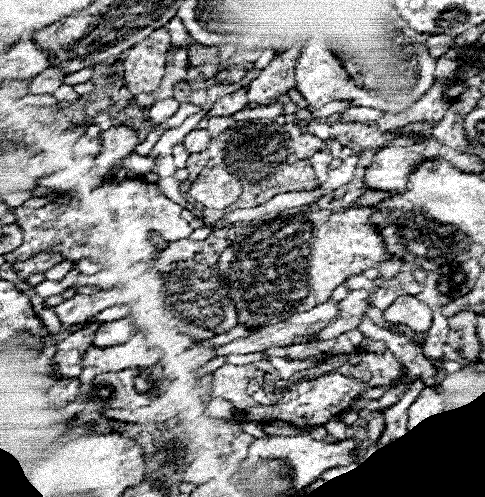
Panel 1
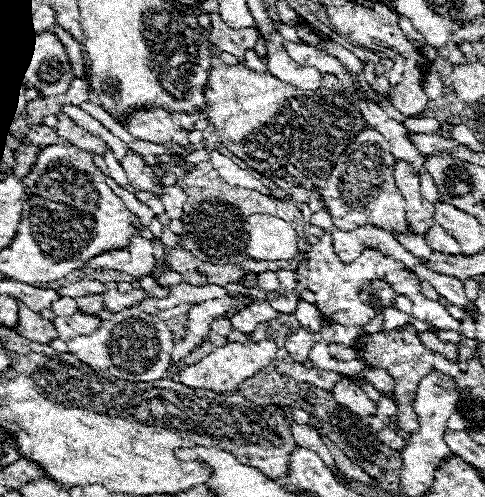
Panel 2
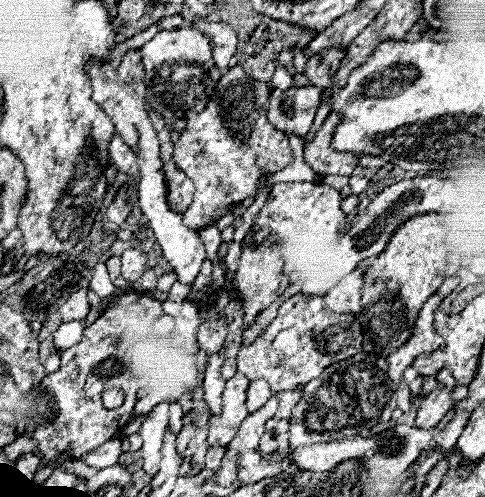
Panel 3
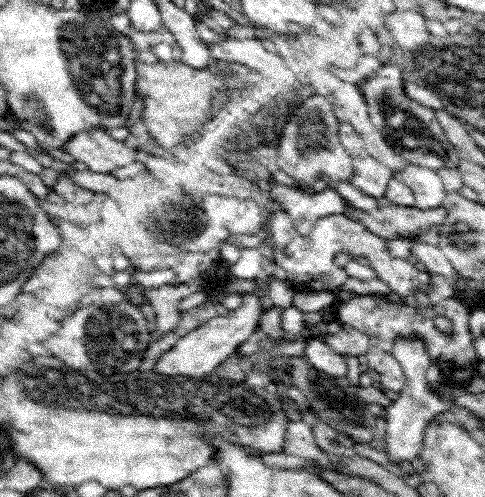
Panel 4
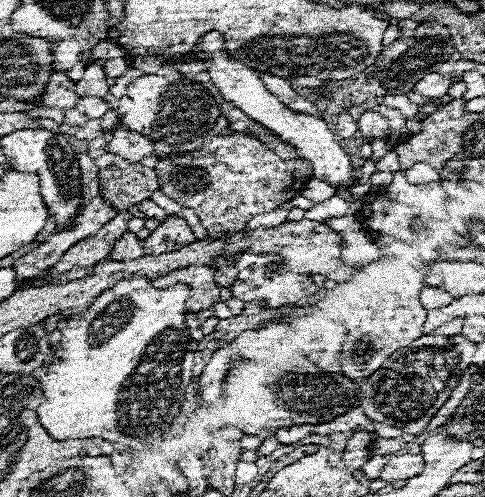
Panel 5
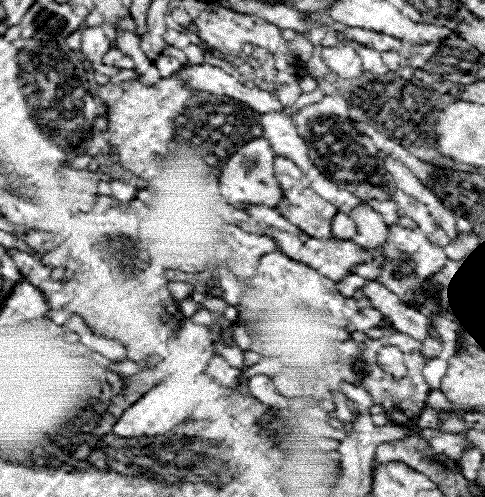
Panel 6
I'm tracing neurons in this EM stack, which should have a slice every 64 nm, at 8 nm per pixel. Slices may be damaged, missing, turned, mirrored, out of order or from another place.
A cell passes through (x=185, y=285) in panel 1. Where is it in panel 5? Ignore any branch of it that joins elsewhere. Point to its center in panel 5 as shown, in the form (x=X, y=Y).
(x=321, y=345)

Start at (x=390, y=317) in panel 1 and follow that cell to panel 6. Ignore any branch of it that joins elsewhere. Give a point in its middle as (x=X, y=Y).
(x=95, y=45)

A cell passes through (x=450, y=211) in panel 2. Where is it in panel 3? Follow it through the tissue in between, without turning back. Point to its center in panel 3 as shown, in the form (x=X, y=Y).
(x=232, y=413)

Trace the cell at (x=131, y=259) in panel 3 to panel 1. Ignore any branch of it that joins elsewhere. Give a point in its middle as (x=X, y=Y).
(x=37, y=166)

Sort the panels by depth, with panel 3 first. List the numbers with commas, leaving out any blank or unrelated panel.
3, 5, 6, 4, 2, 1

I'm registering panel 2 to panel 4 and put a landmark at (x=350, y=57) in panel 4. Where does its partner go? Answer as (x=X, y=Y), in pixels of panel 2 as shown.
(x=414, y=100)

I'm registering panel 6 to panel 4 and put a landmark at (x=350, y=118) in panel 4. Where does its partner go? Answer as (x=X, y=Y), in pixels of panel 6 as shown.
(x=291, y=154)

